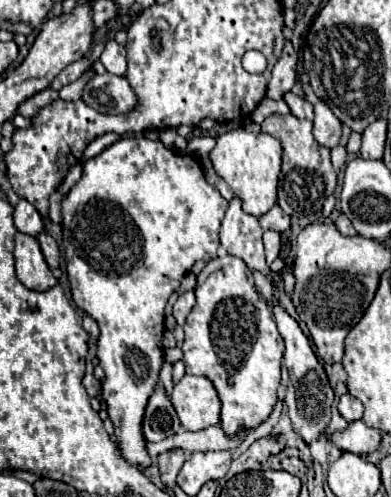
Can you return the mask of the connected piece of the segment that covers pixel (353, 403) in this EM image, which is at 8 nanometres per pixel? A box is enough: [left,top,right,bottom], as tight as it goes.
[338,394,364,422]

